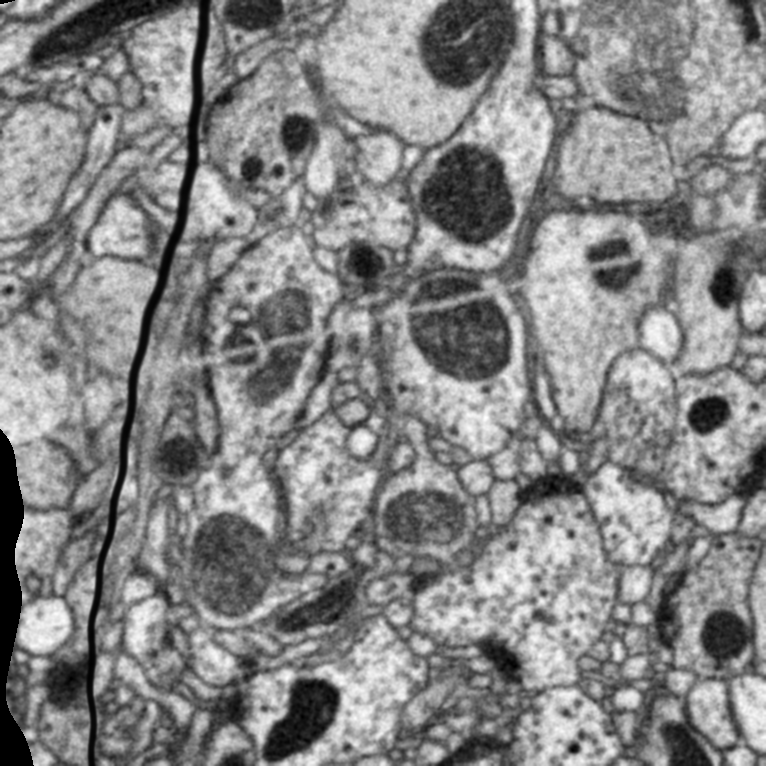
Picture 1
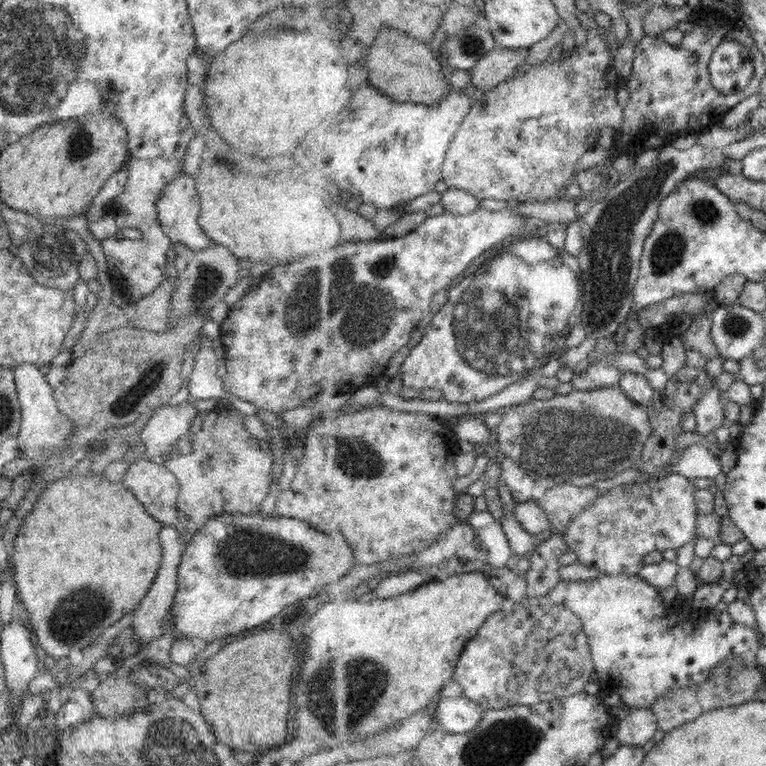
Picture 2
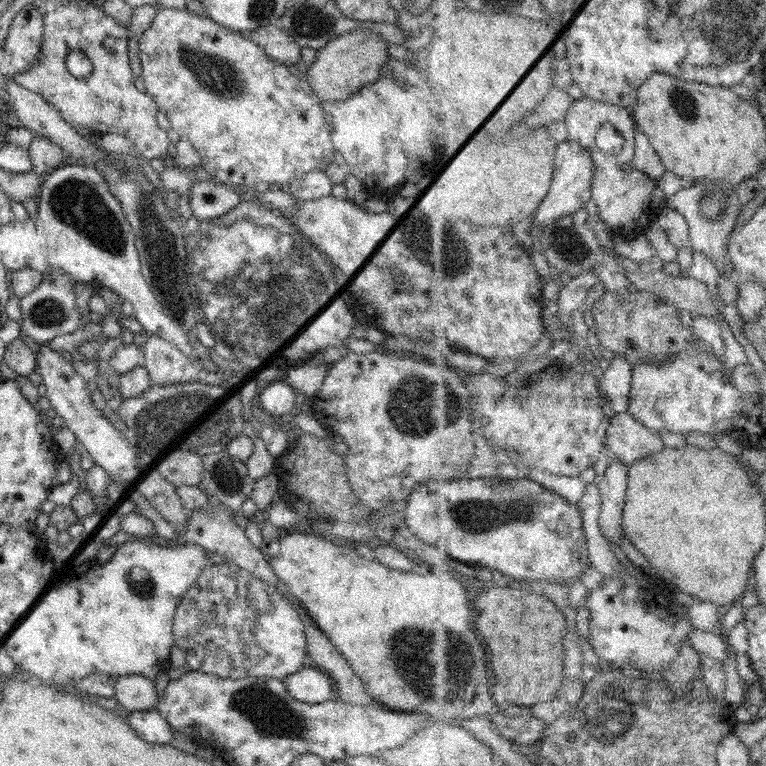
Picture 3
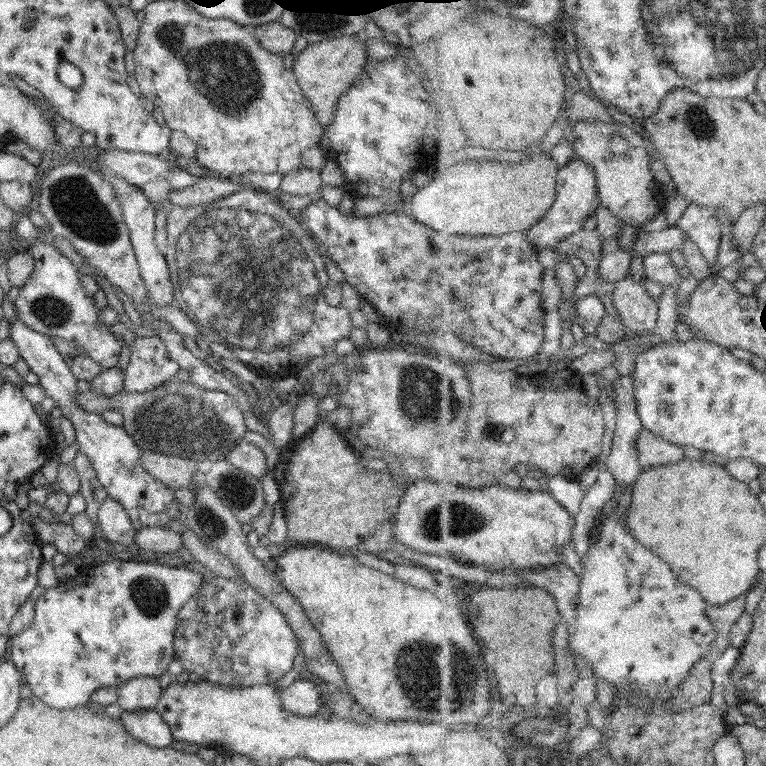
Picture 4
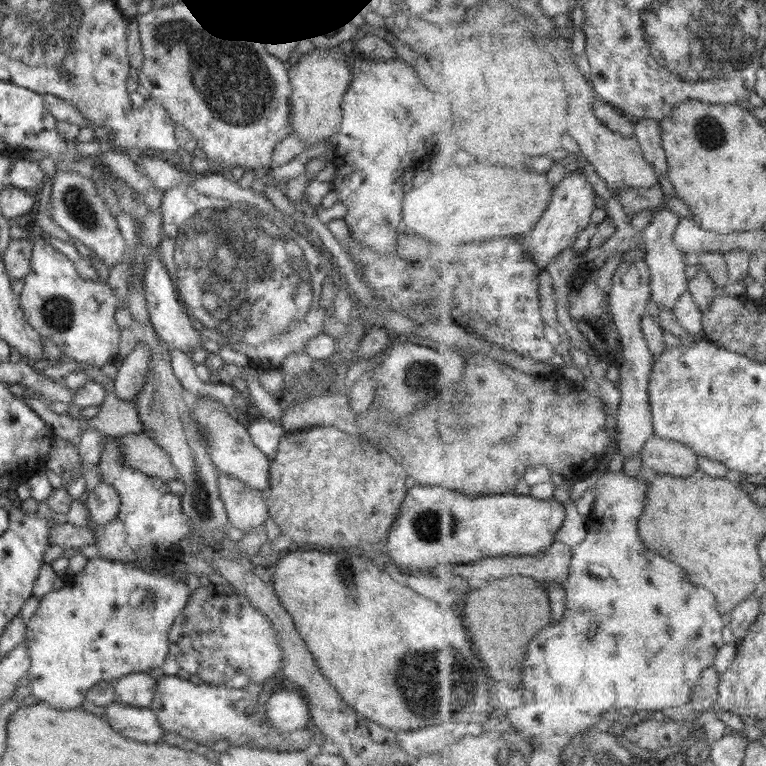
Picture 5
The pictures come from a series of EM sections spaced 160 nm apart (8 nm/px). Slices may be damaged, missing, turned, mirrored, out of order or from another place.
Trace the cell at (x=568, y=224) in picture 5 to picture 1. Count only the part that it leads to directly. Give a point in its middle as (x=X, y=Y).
(x=123, y=230)

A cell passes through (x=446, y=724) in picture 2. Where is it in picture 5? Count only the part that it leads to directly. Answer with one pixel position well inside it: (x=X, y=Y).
(x=287, y=711)

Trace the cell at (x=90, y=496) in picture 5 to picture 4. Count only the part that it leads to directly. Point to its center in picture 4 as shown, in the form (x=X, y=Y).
(x=116, y=525)

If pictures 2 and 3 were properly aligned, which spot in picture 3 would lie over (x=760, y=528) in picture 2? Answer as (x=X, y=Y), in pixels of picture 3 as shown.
(x=27, y=518)

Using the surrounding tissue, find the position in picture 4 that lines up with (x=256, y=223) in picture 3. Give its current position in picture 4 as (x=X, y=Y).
(x=248, y=216)

